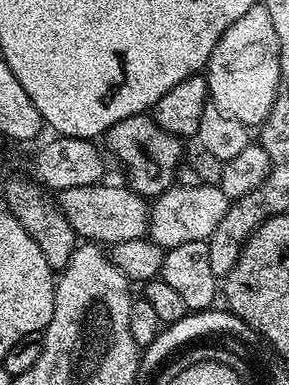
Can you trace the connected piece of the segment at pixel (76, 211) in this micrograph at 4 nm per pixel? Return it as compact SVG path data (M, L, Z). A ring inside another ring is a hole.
M100 182L89 186L75 186L73 190L58 193L59 208L69 218L76 237L100 246L110 246L117 242L133 242L133 238L144 238L151 227L151 209L148 201L130 188Z

